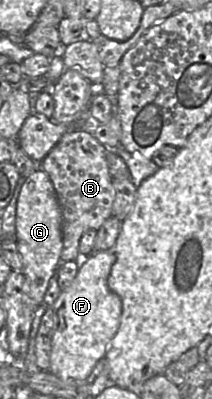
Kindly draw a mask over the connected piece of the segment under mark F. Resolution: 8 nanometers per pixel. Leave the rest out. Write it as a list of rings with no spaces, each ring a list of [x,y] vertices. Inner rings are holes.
[[[112,249],[78,256],[78,272],[71,285],[53,304],[54,334],[49,371],[62,380],[86,381],[97,362],[104,358],[122,314],[121,298],[108,286],[116,255]]]

